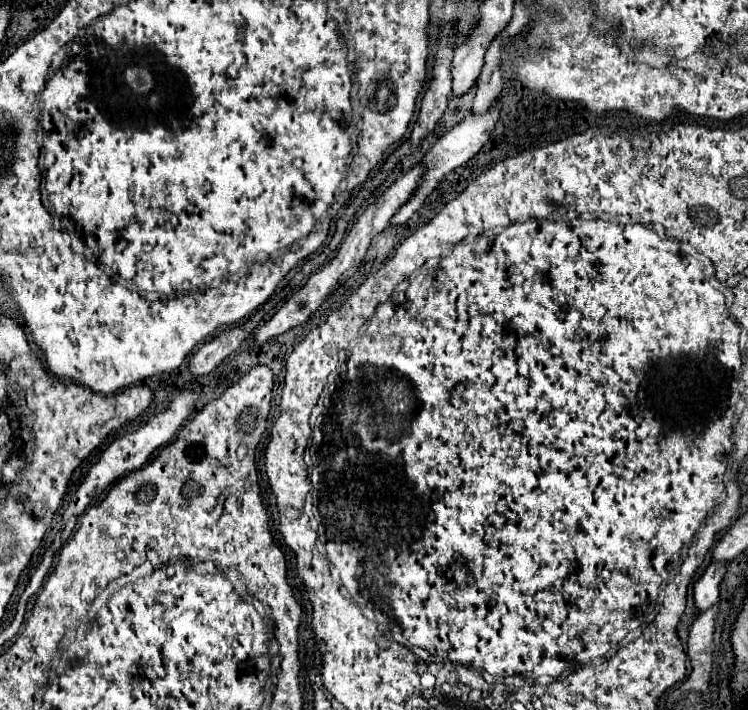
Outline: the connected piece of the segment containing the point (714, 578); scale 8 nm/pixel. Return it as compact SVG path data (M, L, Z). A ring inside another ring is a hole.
M710 563L708 569L702 573L702 577L694 583L694 605L698 613L704 613L712 605L718 603L718 585L726 573L728 563Z

